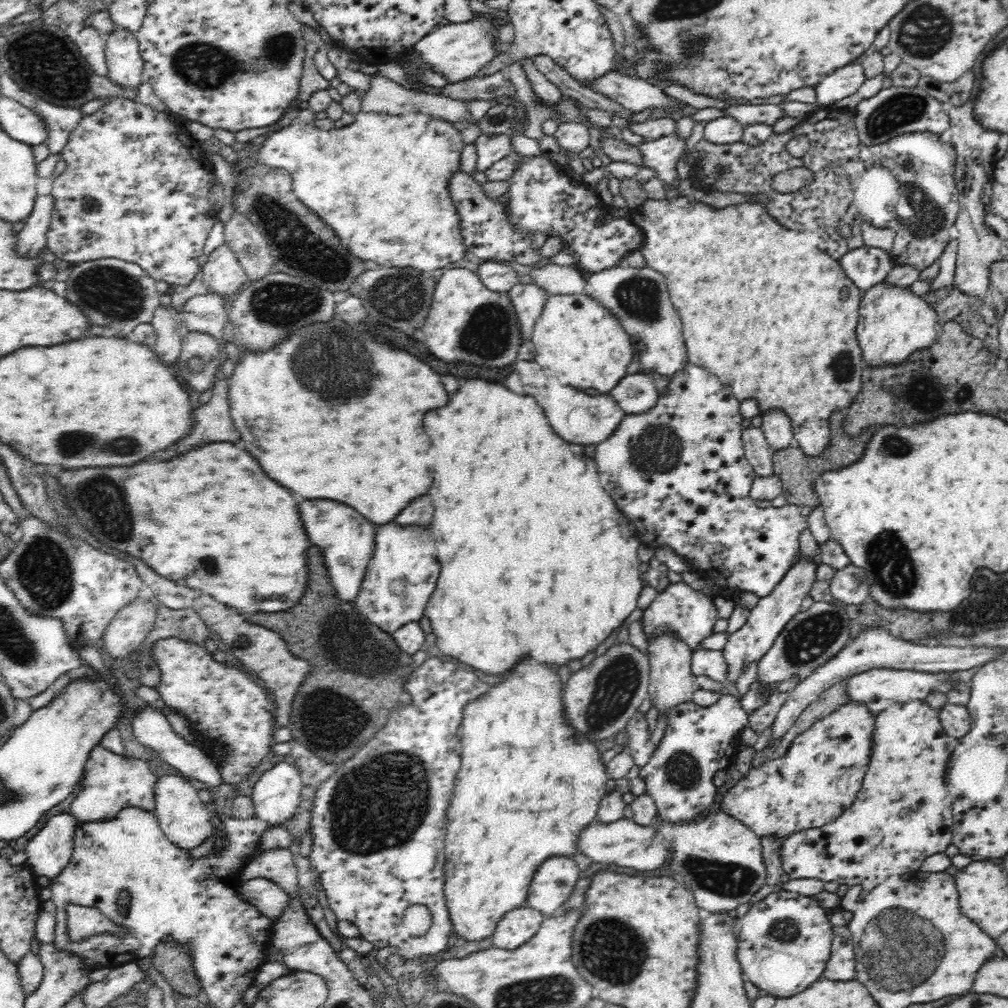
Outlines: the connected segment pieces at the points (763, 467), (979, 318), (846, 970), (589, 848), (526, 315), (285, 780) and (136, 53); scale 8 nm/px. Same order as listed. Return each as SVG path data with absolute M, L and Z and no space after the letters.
M748 426L741 432L746 458L754 467L756 474L769 475L773 473L773 451L768 437L758 426Z
M953 282L944 288L930 291L927 300L937 309L940 324L958 320L968 332L986 341L986 345L995 352L1000 352L1001 314L989 298L983 299L974 293L965 292Z
M849 925L831 926L832 940L830 956L825 962L821 977L830 980L855 978L856 944Z
M596 818L585 827L577 838L576 853L588 856L592 862L632 866L636 870L654 870L662 864L662 860L666 860L665 845L652 826L640 826L630 819L602 821Z
M524 278L509 292L521 317L524 338L530 338L530 332L542 317L550 294L531 278Z
M282 760L262 773L254 786L255 813L274 826L291 819L302 802L304 782L296 763Z
M124 27L111 30L106 39L105 53L110 79L131 89L142 84L144 59L134 31Z

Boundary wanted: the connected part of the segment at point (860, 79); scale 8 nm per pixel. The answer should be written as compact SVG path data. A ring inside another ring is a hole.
M848 63L823 78L816 85L818 103L824 107L832 106L836 101L848 98L860 91L868 82L864 65Z

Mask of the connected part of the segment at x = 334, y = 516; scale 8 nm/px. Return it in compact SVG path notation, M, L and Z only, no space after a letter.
M308 500L302 504L302 512L306 512L306 528L310 528L310 538L316 546L324 548L326 558L330 560L330 577L336 591L344 598L354 598L374 550L374 528L377 524L354 506L338 500Z

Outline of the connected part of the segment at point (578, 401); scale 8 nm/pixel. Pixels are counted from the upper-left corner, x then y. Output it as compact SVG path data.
M520 360L518 370L520 370L522 380L524 380L524 390L530 392L532 396L538 396L538 400L542 400L542 406L546 408L546 412L550 412L550 420L554 420L554 430L560 436L566 436L566 440L570 440L570 442L598 444L610 436L624 418L624 409L609 393L602 393L602 396L592 396L592 394L578 390L578 388L560 386L560 384L556 384L554 378L548 378L540 370L540 364L536 364L536 362Z

